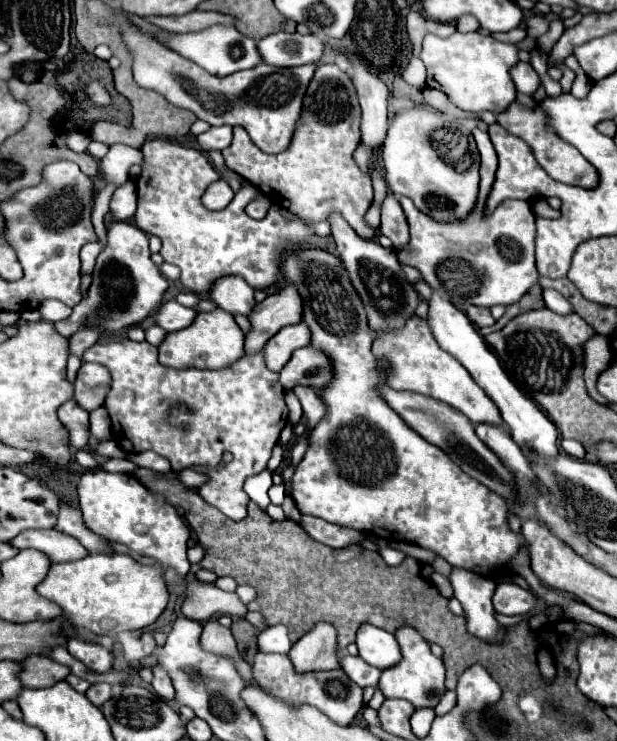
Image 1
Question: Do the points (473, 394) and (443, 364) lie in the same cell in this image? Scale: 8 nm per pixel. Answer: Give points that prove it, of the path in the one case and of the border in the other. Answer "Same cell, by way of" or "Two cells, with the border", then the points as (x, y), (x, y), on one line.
Same cell, by way of (459, 376)

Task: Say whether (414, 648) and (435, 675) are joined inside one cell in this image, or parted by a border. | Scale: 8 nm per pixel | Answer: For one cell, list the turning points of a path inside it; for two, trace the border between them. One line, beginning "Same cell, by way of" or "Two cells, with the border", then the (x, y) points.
Same cell, by way of (419, 665)

